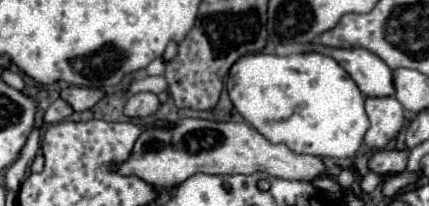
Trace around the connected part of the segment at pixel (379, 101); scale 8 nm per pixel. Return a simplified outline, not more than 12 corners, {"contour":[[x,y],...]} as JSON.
{"contour":[[366,97],[364,143],[382,149],[404,123],[396,97]]}

